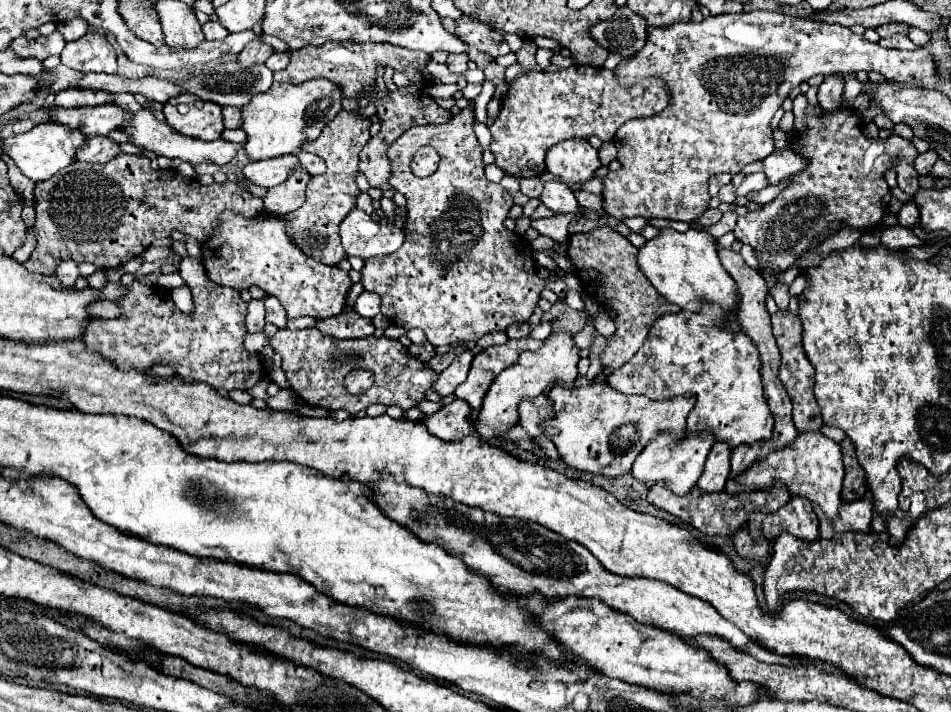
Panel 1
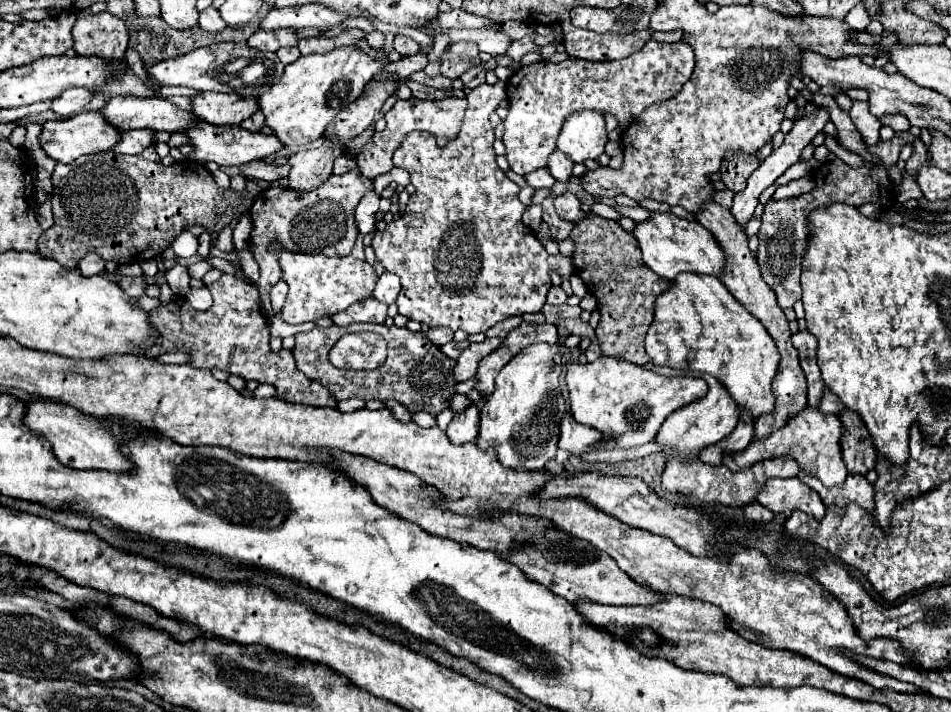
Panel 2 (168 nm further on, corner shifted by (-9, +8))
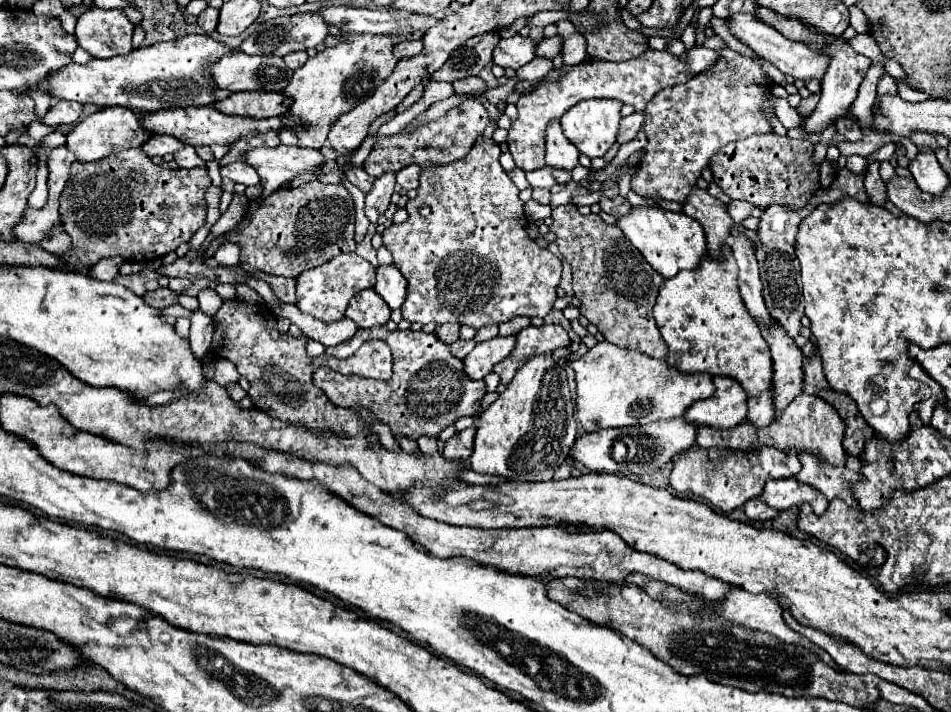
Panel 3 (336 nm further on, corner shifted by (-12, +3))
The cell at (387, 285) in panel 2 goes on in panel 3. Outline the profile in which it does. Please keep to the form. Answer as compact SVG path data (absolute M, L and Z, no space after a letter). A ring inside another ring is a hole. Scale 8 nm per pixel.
M380 266L376 268L376 294L392 308L400 308L406 298L406 280L396 266Z

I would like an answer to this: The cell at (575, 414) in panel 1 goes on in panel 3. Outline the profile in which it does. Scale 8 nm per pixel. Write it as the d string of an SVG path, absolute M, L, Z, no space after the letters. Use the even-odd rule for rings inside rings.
M598 342L582 358L570 362L576 372L576 416L586 432L596 432L602 428L626 428L626 426L644 426L656 420L678 418L694 402L708 398L714 392L710 374L682 374L672 370L664 360L650 358L638 350L624 350L610 342Z

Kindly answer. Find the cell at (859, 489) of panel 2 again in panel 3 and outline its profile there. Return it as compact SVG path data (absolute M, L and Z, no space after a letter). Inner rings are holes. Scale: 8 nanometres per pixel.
M800 452L798 454L802 470L796 474L798 482L804 482L816 490L820 490L826 500L840 498L848 506L856 506L856 498L852 494L852 486L860 482L860 474L848 470L848 468L832 468L826 462L818 462L818 458Z

